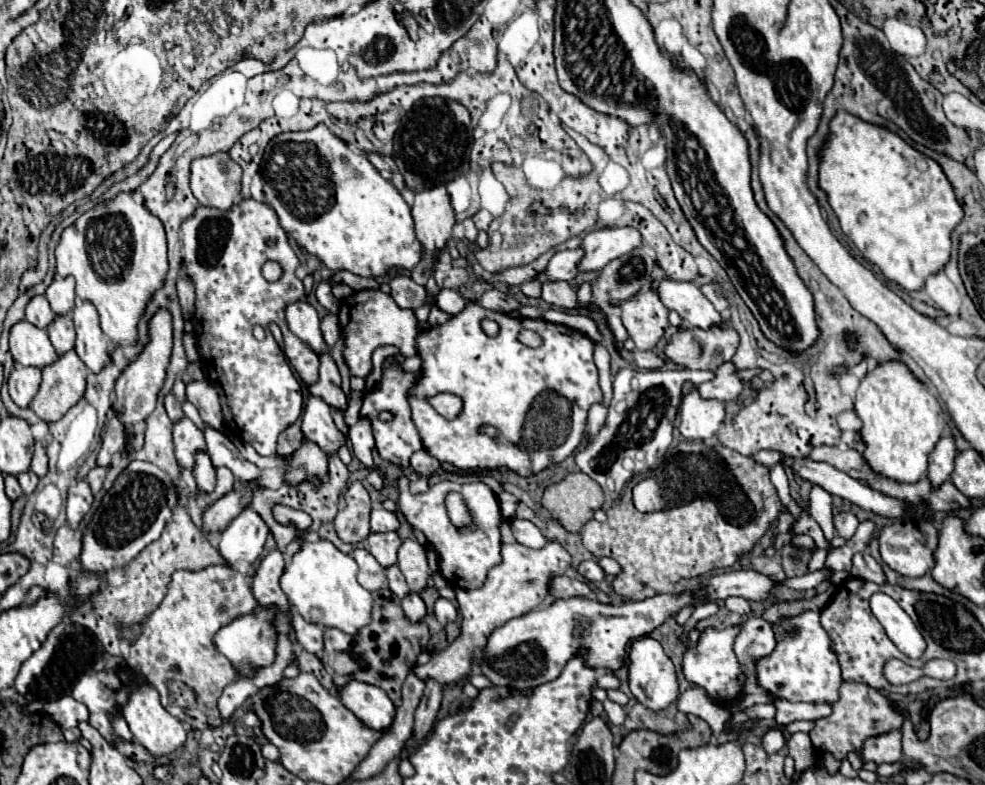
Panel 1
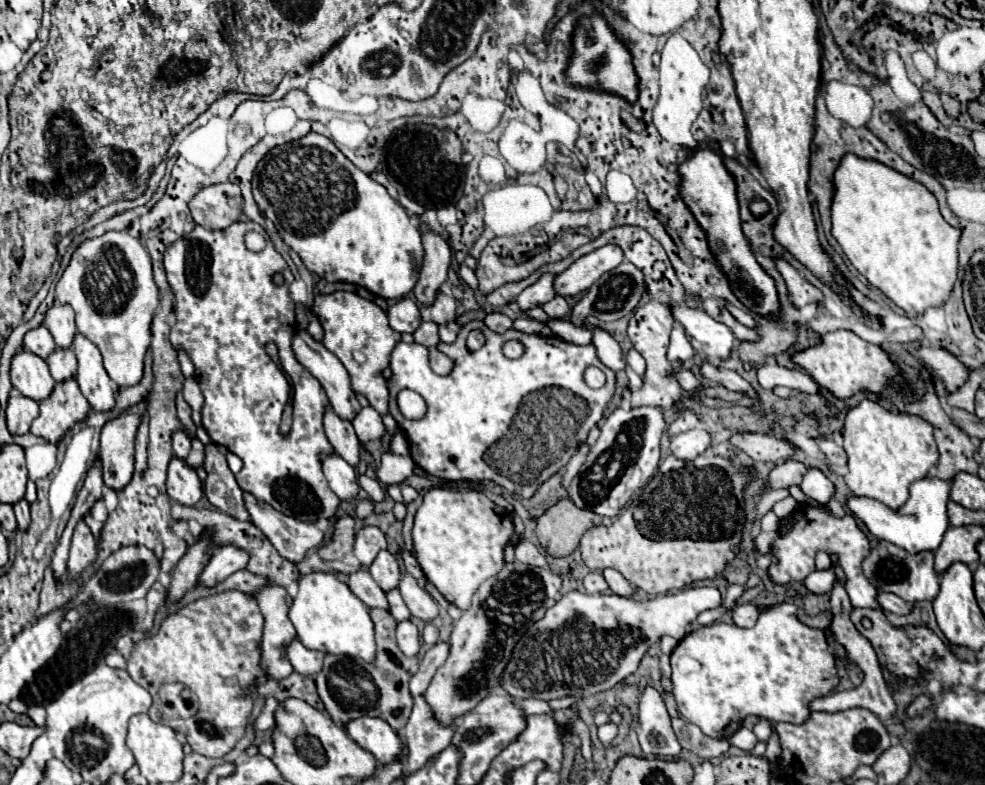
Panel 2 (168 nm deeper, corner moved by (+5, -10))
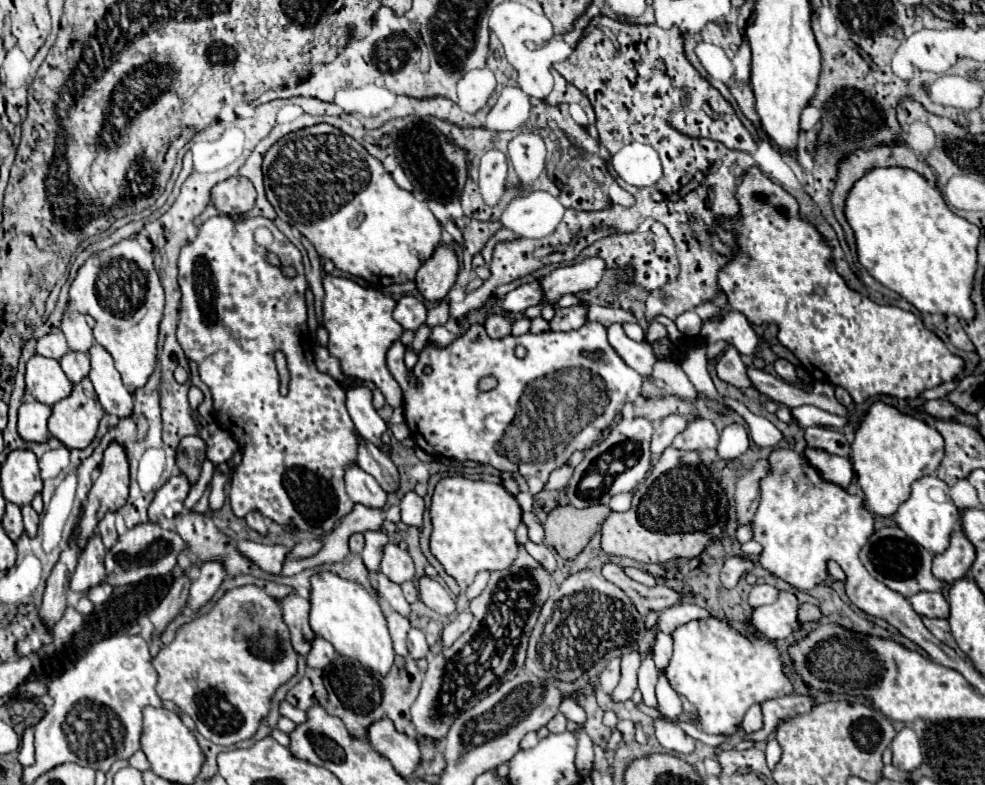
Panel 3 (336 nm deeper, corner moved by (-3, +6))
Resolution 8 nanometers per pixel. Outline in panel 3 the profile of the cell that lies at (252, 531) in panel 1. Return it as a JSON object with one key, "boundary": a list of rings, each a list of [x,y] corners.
{"boundary":[[[220,560],[204,562],[200,576],[192,582],[192,588],[190,588],[188,604],[192,606],[192,610],[198,610],[202,604],[206,604],[214,596],[214,592],[218,590],[224,578],[226,578],[226,568]]]}

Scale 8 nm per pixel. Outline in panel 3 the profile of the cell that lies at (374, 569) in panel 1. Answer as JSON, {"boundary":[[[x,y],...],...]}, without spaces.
{"boundary":[[[378,572],[378,574],[374,576],[374,582],[376,582],[376,590],[378,590],[378,594],[380,594],[384,600],[388,600],[388,604],[390,604],[396,612],[408,616],[408,612],[410,612],[410,604],[404,600],[404,596],[402,596],[402,588],[400,588],[398,584],[394,584],[392,580],[388,580],[382,572]]]}

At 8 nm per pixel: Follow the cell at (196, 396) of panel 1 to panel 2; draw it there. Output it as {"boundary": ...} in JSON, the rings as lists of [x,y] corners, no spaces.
{"boundary":[[[216,444],[206,446],[206,458],[204,458],[204,470],[208,474],[204,482],[204,494],[206,498],[222,512],[238,518],[238,520],[250,520],[248,510],[244,506],[242,490],[234,480],[234,474],[230,472],[226,464],[226,456]]]}

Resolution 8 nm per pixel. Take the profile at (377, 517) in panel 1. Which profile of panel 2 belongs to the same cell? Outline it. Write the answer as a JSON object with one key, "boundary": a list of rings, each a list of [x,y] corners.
{"boundary":[[[364,526],[362,530],[356,532],[354,556],[360,560],[364,568],[368,568],[376,558],[376,554],[384,548],[386,548],[386,538],[376,526]]]}

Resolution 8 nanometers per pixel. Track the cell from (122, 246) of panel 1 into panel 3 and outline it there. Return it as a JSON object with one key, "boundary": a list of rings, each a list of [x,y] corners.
{"boundary":[[[130,236],[130,238],[122,238],[118,244],[106,248],[106,250],[102,250],[102,252],[98,252],[98,254],[92,254],[92,256],[80,266],[80,270],[78,270],[76,278],[74,278],[74,282],[70,284],[70,308],[78,310],[78,312],[84,312],[84,314],[90,314],[90,316],[96,320],[96,326],[94,326],[94,338],[96,338],[96,342],[98,342],[100,346],[104,346],[104,348],[112,354],[114,364],[116,364],[116,368],[118,368],[118,372],[120,372],[120,376],[122,376],[122,382],[124,382],[130,390],[138,390],[138,388],[142,388],[142,386],[146,384],[148,376],[152,374],[154,366],[156,366],[158,324],[160,324],[160,320],[162,320],[162,310],[164,310],[164,288],[162,288],[162,284],[160,284],[158,272],[154,270],[154,250],[146,250],[146,248],[138,242],[138,236]]]}

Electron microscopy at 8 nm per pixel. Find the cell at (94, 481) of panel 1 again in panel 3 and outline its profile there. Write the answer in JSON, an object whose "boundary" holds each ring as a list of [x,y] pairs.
{"boundary":[[[106,512],[106,516],[98,524],[98,530],[100,530],[100,536],[104,540],[104,546],[110,548],[116,542],[116,536],[118,536],[116,526],[114,526],[114,512]]]}

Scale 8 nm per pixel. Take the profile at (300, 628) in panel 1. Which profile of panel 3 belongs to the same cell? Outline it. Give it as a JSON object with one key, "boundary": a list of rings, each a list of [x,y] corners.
{"boundary":[[[320,636],[312,638],[310,646],[312,648],[310,648],[308,656],[306,656],[306,662],[312,668],[326,668],[332,662],[332,658],[336,656],[336,650],[332,648],[332,644],[328,644],[328,640],[324,640]]]}

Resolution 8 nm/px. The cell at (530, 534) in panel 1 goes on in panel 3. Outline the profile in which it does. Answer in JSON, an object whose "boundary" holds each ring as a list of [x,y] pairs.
{"boundary":[[[526,542],[524,548],[528,550],[530,556],[534,556],[544,568],[548,568],[548,572],[554,572],[556,570],[556,552],[554,548],[546,546],[546,544],[534,544],[534,542]]]}

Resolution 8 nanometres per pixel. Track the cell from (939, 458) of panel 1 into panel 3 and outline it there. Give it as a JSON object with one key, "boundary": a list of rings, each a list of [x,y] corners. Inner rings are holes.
{"boundary":[[[922,476],[920,480],[916,480],[912,484],[910,498],[898,506],[898,510],[896,510],[896,514],[892,518],[896,520],[898,528],[902,528],[912,540],[916,540],[920,546],[928,548],[930,552],[938,554],[938,552],[944,552],[948,548],[950,534],[952,534],[954,526],[960,520],[960,510],[952,502],[950,486],[944,484],[944,480],[940,480],[936,476]],[[932,488],[940,488],[944,492],[944,500],[932,500],[930,498],[930,490]]]}

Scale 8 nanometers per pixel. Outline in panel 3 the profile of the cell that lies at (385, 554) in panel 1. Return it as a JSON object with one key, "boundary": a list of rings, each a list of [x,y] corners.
{"boundary":[[[386,544],[384,556],[382,556],[382,568],[380,568],[392,582],[402,584],[406,580],[414,578],[414,562],[408,550],[402,550],[398,544]]]}

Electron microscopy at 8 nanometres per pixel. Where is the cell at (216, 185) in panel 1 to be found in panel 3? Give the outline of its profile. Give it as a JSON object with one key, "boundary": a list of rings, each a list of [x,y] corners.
{"boundary":[[[232,176],[232,178],[218,182],[210,190],[210,198],[212,198],[212,206],[218,212],[230,214],[230,216],[240,216],[254,208],[256,190],[248,178]]]}

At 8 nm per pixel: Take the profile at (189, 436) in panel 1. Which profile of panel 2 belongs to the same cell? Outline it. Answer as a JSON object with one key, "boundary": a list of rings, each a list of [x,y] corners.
{"boundary":[[[172,458],[168,466],[168,482],[166,492],[170,500],[180,502],[184,506],[194,506],[202,498],[202,482],[196,476],[196,470],[192,470],[186,460]]]}

